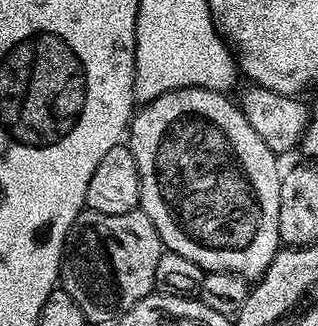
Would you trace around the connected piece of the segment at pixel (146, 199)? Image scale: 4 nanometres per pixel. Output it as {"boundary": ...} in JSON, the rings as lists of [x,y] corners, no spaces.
{"boundary":[[[179,88],[173,92],[162,94],[143,105],[144,108],[132,117],[130,131],[126,136],[126,144],[131,149],[134,162],[137,163],[137,176],[140,179],[139,207],[148,215],[150,222],[154,222],[154,230],[158,230],[160,243],[167,251],[182,254],[182,258],[190,258],[205,273],[232,272],[247,282],[255,282],[270,266],[270,262],[280,251],[282,243],[278,230],[279,188],[282,177],[282,168],[276,165],[277,153],[272,152],[255,133],[253,126],[241,112],[241,109],[228,101],[229,97],[222,92],[206,90],[205,88]]]}

